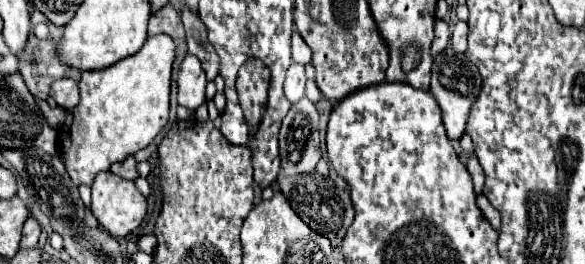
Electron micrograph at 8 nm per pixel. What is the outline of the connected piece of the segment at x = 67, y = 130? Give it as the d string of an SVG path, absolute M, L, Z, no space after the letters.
M154 35L136 55L104 71L82 73L80 103L66 113L66 123L58 129L60 159L74 185L92 185L96 173L150 145L168 123L174 49L172 37Z

